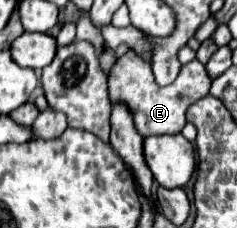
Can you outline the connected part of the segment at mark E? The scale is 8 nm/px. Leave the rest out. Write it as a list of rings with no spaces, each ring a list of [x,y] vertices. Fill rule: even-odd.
[[[126,52],[122,58],[116,60],[108,74],[108,94],[110,102],[122,102],[128,106],[130,114],[134,116],[134,126],[140,132],[140,136],[148,138],[154,134],[178,134],[186,124],[186,110],[190,104],[194,104],[198,98],[206,96],[210,90],[210,78],[204,70],[204,64],[198,60],[192,60],[190,64],[184,64],[178,78],[170,84],[160,88],[154,82],[152,68],[142,62],[134,52]]]

